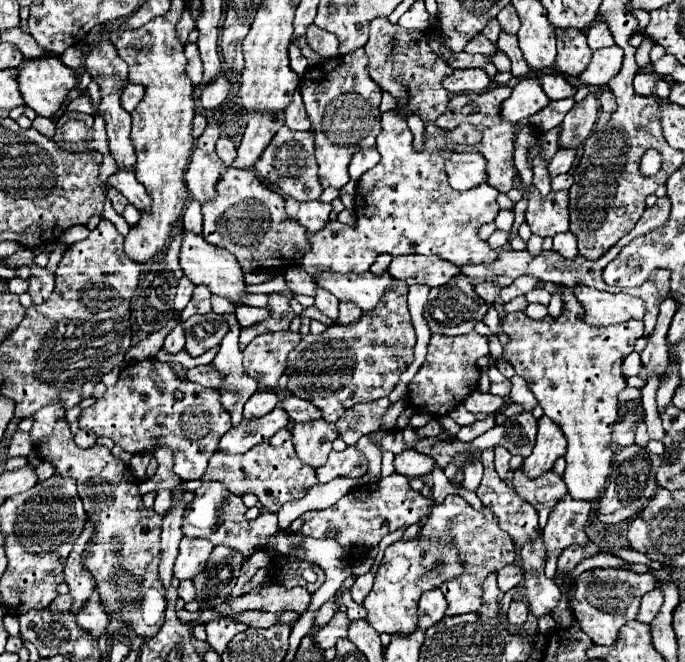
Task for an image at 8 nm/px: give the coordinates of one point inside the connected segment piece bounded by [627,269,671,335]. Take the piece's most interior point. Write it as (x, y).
(656, 289)

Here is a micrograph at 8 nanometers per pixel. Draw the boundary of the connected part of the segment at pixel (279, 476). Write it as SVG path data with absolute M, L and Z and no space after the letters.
M283 427L271 439L251 447L247 453L241 453L241 455L215 453L209 459L209 465L207 465L205 475L201 477L201 481L225 483L227 489L235 495L255 493L259 497L263 509L267 509L271 513L277 513L283 503L305 497L305 493L317 483L317 477L315 477L313 467L299 461L297 453L295 453L295 447L293 447L291 431L287 427Z

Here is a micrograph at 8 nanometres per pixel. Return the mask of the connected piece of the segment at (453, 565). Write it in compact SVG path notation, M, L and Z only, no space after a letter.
M399 539L387 547L385 557L377 569L373 589L363 601L363 607L367 609L367 623L377 633L411 635L417 629L417 599L421 593L439 587L445 579L453 579L459 573L461 563L457 563L453 547L429 547L429 551L425 551L425 539Z

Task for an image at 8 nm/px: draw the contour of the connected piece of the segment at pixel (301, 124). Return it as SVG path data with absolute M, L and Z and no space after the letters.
M295 91L291 105L289 105L283 113L285 113L285 125L287 125L289 129L293 129L293 131L307 131L307 129L311 127L299 91Z

